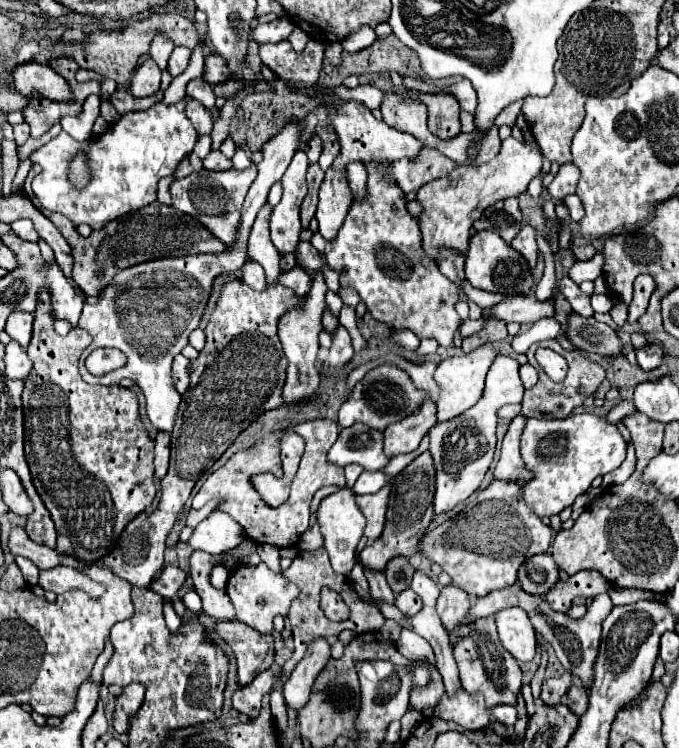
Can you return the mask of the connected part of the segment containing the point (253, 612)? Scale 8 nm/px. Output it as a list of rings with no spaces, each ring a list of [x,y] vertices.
[[[263,562],[255,568],[239,564],[231,578],[229,578],[229,588],[227,594],[237,610],[237,618],[243,624],[249,624],[251,628],[255,628],[259,634],[271,634],[273,630],[273,618],[275,616],[287,616],[293,600],[299,598],[299,588],[295,584],[291,584],[283,574],[277,574],[273,570],[269,570]]]

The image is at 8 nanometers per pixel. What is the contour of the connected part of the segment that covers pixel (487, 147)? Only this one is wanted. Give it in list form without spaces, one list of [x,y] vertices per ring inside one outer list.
[[[493,126],[491,132],[483,138],[481,150],[479,150],[479,156],[475,158],[475,162],[483,164],[487,160],[493,160],[499,154],[499,148],[501,148],[501,140],[499,140],[499,134],[497,134],[497,126]]]

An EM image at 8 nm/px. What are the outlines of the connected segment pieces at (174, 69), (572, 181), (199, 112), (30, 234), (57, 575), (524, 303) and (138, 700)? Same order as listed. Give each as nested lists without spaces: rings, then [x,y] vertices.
[[[183,46],[175,48],[175,50],[173,50],[173,54],[171,54],[171,58],[169,58],[169,64],[167,64],[169,74],[171,74],[173,78],[175,78],[175,76],[179,76],[179,74],[187,68],[189,58],[191,58],[191,50],[189,50],[189,48],[183,48]]]
[[[563,164],[553,182],[549,184],[549,194],[555,200],[563,200],[565,196],[575,194],[577,182],[579,182],[579,168],[575,168],[575,164]]]
[[[189,100],[187,102],[187,116],[195,124],[195,130],[199,134],[209,134],[213,130],[213,116],[211,110],[207,110],[201,102]]]
[[[23,218],[23,220],[17,220],[11,224],[13,232],[23,240],[30,242],[37,242],[39,235],[34,228],[33,222]]]
[[[51,568],[51,570],[41,570],[39,586],[43,590],[51,590],[55,594],[63,594],[69,590],[83,590],[91,598],[101,598],[105,592],[105,586],[91,580],[85,572],[75,570],[75,568]]]
[[[515,296],[493,306],[491,312],[505,322],[533,324],[541,318],[555,316],[555,298],[539,302],[535,296]]]
[[[129,684],[123,692],[115,698],[115,712],[113,712],[113,728],[127,730],[129,716],[143,704],[145,686],[143,684]]]

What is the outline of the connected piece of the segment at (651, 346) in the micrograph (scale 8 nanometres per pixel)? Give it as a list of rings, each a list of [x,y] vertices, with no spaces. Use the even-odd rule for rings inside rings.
[[[647,342],[637,350],[637,362],[643,370],[653,370],[663,362],[663,348],[655,342]]]

